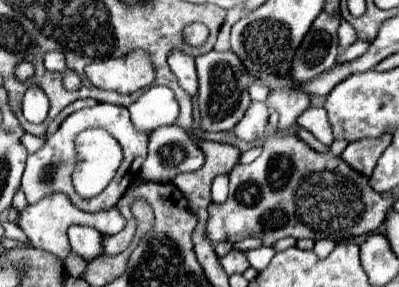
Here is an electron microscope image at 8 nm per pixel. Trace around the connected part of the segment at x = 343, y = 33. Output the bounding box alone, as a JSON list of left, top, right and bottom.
[338,19,358,49]

